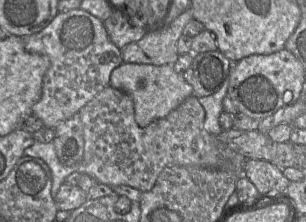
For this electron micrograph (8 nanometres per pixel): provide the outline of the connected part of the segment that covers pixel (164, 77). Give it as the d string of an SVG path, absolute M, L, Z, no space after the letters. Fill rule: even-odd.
M123 62L110 75L110 86L129 95L134 104L134 117L139 127L147 127L152 122L166 117L182 102L193 95L192 86L183 74L177 73L173 65L155 66Z

